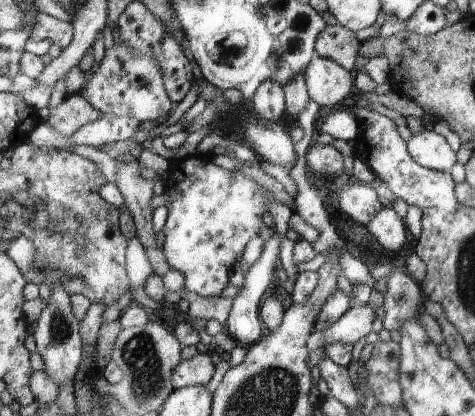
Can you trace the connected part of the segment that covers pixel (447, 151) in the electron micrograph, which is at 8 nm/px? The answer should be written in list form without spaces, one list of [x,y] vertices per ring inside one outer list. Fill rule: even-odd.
[[[423,129],[415,132],[406,144],[417,164],[425,168],[449,173],[457,162],[456,152],[445,137],[433,131]]]

